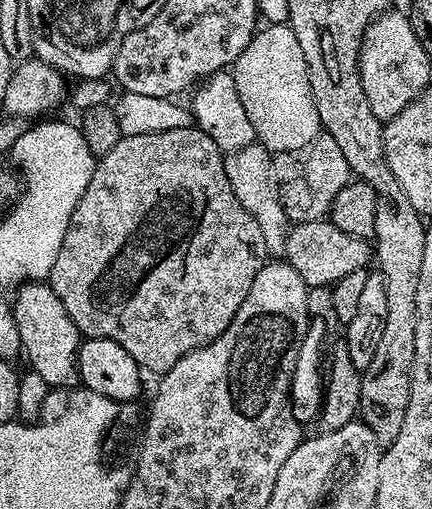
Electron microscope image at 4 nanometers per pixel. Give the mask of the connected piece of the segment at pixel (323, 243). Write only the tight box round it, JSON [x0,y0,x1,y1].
[284,219,372,287]

